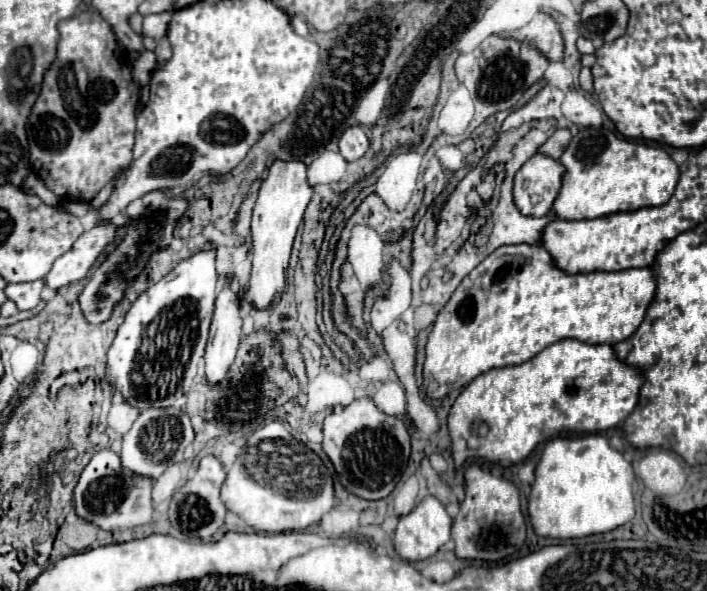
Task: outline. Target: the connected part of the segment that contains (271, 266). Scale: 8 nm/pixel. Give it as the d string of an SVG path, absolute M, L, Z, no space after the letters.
M299 160L293 162L281 162L273 164L269 168L267 178L261 184L259 198L253 210L253 222L251 222L251 278L247 288L247 300L253 308L265 310L271 304L279 300L279 296L285 292L285 270L289 266L289 254L291 246L297 234L297 228L303 220L303 212L313 196L313 188L307 184L307 166Z

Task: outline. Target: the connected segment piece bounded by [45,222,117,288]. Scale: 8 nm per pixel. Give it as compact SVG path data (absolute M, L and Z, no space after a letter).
M101 222L91 230L85 230L73 248L53 262L53 268L45 278L47 286L61 288L83 280L89 274L91 266L97 262L99 254L115 242L115 236L117 226L111 222Z

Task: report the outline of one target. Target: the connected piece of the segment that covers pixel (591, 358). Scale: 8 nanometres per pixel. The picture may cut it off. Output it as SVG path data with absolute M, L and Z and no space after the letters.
M559 340L519 366L505 366L483 372L463 388L447 416L455 468L471 458L497 462L499 466L513 466L529 458L539 442L555 438L563 432L603 432L615 428L637 406L641 384L643 378L639 370L621 364L617 356L613 356L611 346L591 346L579 340Z

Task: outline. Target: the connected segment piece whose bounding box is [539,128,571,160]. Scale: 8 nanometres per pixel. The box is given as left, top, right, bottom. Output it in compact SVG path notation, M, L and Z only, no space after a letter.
M559 128L557 132L553 132L553 134L549 136L549 140L539 148L539 152L545 154L545 156L549 156L549 158L559 160L559 156L561 156L563 150L567 148L569 140L571 140L571 132L569 132L567 128Z

